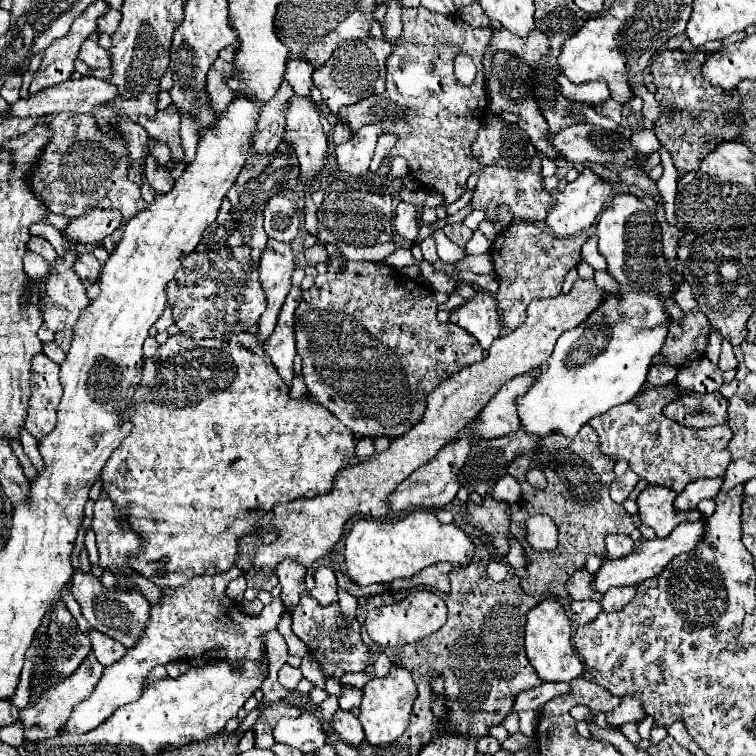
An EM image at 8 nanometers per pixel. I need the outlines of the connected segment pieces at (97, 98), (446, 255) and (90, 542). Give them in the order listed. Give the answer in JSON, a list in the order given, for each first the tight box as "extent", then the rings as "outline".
[{"extent":[10,77,118,117],"outline":[[[82,77],[82,79],[70,79],[66,83],[48,87],[44,91],[38,91],[34,95],[30,95],[28,99],[20,99],[16,101],[10,109],[10,113],[14,117],[42,117],[42,115],[50,115],[50,113],[60,113],[60,111],[70,111],[70,113],[90,113],[94,107],[112,103],[114,99],[118,99],[118,87],[114,83],[106,83],[104,79],[96,79],[96,77]]]},{"extent":[432,229,466,263],"outline":[[[434,229],[432,235],[436,237],[436,249],[438,249],[438,255],[444,263],[456,263],[466,255],[466,251],[458,249],[452,241],[448,241],[448,237],[444,235],[442,229]]]},{"extent":[84,527,99,566],"outline":[[[89,527],[86,530],[84,544],[85,544],[85,548],[88,552],[90,563],[93,566],[98,566],[99,554],[98,554],[98,548],[97,548],[97,544],[96,544],[95,533],[94,533],[92,527]]]}]

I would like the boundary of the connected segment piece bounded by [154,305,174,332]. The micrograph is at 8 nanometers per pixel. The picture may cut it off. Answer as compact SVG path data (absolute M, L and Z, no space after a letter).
M167 305L164 309L154 326L156 327L158 332L166 331L170 325L172 325L174 321L172 321L172 309Z

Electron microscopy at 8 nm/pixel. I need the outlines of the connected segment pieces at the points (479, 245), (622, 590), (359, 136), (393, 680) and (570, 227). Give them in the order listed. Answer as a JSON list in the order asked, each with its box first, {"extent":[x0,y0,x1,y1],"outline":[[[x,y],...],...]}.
[{"extent":[466,231,492,255],"outline":[[[474,231],[472,239],[470,239],[470,245],[466,245],[466,251],[468,251],[470,255],[480,255],[480,253],[488,253],[488,251],[490,251],[490,245],[492,245],[492,241],[486,239],[484,233]]]},{"extent":[602,586,634,611],"outline":[[[625,586],[625,587],[610,587],[610,591],[604,593],[602,597],[602,609],[604,611],[620,611],[624,605],[628,605],[634,597],[634,587]]]},{"extent":[336,127,382,179],"outline":[[[362,127],[356,135],[352,135],[344,145],[336,147],[338,171],[344,179],[358,179],[368,173],[368,163],[374,155],[374,147],[378,137],[382,135],[382,127]]]},{"extent":[360,667,418,745],"outline":[[[390,667],[390,673],[382,679],[374,677],[372,681],[368,681],[364,685],[364,697],[362,697],[362,705],[360,705],[360,723],[364,727],[366,733],[366,741],[370,745],[380,745],[380,743],[390,743],[396,741],[408,727],[408,719],[410,719],[410,711],[414,705],[414,699],[418,695],[416,683],[412,679],[412,673],[406,671],[404,667]]]},{"extent":[546,169,614,237],"outline":[[[584,169],[576,181],[568,183],[562,193],[556,195],[556,207],[550,209],[550,215],[546,217],[546,223],[550,225],[552,233],[556,237],[568,237],[568,235],[578,235],[584,229],[588,229],[596,217],[602,213],[606,203],[614,197],[614,189],[610,181],[604,181],[600,175],[592,173],[590,169]]]}]

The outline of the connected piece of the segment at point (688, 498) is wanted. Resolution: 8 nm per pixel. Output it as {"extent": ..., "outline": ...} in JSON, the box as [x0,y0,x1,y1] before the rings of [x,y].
{"extent":[674,477,722,511],"outline":[[[720,477],[692,481],[692,483],[676,497],[674,507],[676,507],[678,511],[692,511],[692,509],[696,509],[696,505],[698,505],[702,499],[712,499],[712,497],[716,497],[716,493],[720,491],[720,485],[722,485],[722,479],[720,479]]]}

